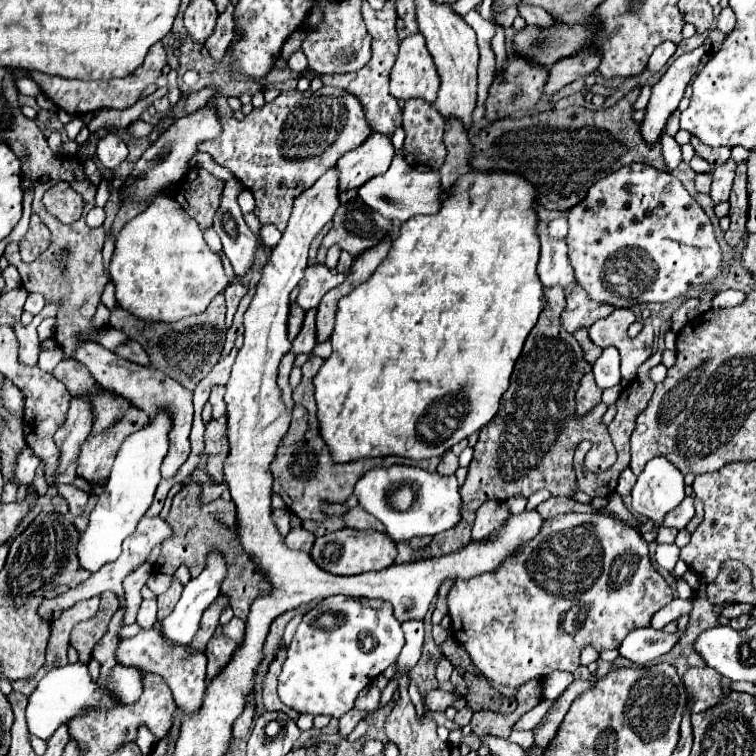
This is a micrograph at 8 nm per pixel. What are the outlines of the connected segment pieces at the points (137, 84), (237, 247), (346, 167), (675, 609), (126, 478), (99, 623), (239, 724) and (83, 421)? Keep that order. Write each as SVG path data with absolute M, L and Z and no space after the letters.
M156 43L156 45L148 51L148 55L146 55L142 67L138 67L132 75L126 75L126 77L122 77L122 79L112 79L112 81L82 81L82 79L50 77L50 75L42 75L42 73L26 73L26 71L16 71L16 69L10 69L10 71L14 73L16 79L22 77L22 75L30 75L30 77L42 87L42 93L44 93L50 101L54 101L60 109L64 109L64 111L68 111L68 113L74 113L74 115L76 115L76 113L82 115L82 113L100 111L100 109L122 109L122 107L128 109L128 107L132 107L132 105L138 101L140 93L142 93L150 83L154 83L154 81L160 77L164 65L166 65L166 51L164 51L162 43Z
M236 179L226 181L220 211L216 211L216 217L214 217L214 229L220 235L222 249L230 259L234 273L238 277L246 275L252 269L256 249L258 249L258 237L244 223L242 211L236 201L242 189L244 187L236 183Z
M372 133L360 147L344 153L338 163L338 191L360 189L372 177L386 173L394 157L394 147L388 135Z
M674 599L674 601L670 601L666 607L662 607L654 617L652 617L652 627L654 629L662 629L664 625L668 625L670 621L674 621L674 619L678 619L680 615L684 615L684 613L690 613L692 611L692 603L694 601L684 601L684 599Z
M160 411L156 419L150 421L148 427L136 431L124 439L120 445L110 477L104 485L104 493L98 495L96 507L88 515L88 527L78 543L78 563L80 569L90 573L98 571L102 565L114 561L122 551L122 541L136 531L136 523L142 519L152 501L156 485L161 481L160 467L162 459L168 453L168 431L172 427L170 415Z
M106 591L100 597L100 609L92 619L80 621L76 623L76 627L70 633L70 645L78 651L80 661L88 663L92 657L92 649L98 643L98 639L104 635L104 631L108 631L108 623L112 619L112 615L118 609L118 597L110 591Z
M246 705L244 713L236 719L234 723L234 739L244 739L254 723L254 715L256 715L256 707L254 705Z
M76 397L74 401L70 401L68 417L54 435L54 443L62 453L56 473L56 483L72 483L76 479L76 457L80 445L90 435L92 423L94 423L94 411L90 403L84 401L84 397Z

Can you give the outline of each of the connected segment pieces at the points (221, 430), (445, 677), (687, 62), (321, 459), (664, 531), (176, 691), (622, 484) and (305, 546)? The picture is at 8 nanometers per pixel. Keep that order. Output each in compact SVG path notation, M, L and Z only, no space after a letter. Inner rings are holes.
M220 417L212 423L206 425L204 433L204 443L206 443L206 463L204 463L204 473L212 477L214 483L222 483L222 465L224 459L228 457L228 439L226 439L226 417Z
M440 659L440 663L438 663L438 667L436 667L436 679L442 683L442 681L448 681L450 676L454 671L454 667L452 667L452 663L448 661L448 659Z
M698 47L690 53L680 55L670 65L670 69L664 73L664 77L652 87L646 115L640 123L640 133L642 133L644 143L654 145L658 141L658 137L662 135L662 131L666 127L668 117L678 109L684 89L692 81L692 75L696 73L704 53L706 53L704 47Z
M310 357L304 365L302 365L302 381L300 385L294 389L292 399L294 403L300 403L308 409L308 431L304 435L304 445L294 445L294 447L280 447L278 455L272 463L272 475L274 475L274 493L280 495L286 503L286 507L298 515L302 521L304 519L312 519L312 521L324 521L326 513L322 511L322 503L344 503L352 491L356 481L360 479L360 475L368 473L374 467L392 467L396 463L396 459L404 459L404 457L382 457L382 459L362 459L362 461L354 461L354 463L342 463L336 465L332 463L332 455L326 447L326 443L322 441L320 433L318 433L318 423L316 423L316 401L314 401L314 385L312 379L316 375L316 371L320 369L320 365L324 363L322 357Z
M661 526L658 530L656 542L658 544L672 544L674 543L677 534L677 529Z
M158 625L152 631L140 631L134 637L120 639L116 647L116 659L120 665L134 665L142 667L144 671L158 673L164 677L168 687L172 689L174 701L182 711L194 713L202 705L202 697L206 693L206 657L204 653L188 655L188 647L172 647L168 641L164 641Z
M624 469L624 471L620 473L620 479L618 479L618 487L616 487L616 491L618 491L622 497L624 497L624 495L630 495L634 483L636 483L636 475L634 475L630 469Z
M294 527L294 529L290 529L288 531L288 535L286 535L286 545L290 547L290 549L302 549L302 551L310 551L312 549L312 543L314 543L314 535L312 533L308 533L308 531L304 531L302 527Z

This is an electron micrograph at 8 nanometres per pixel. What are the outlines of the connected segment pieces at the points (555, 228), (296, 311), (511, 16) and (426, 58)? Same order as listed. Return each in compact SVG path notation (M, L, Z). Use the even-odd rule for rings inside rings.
M558 217L558 219L554 219L554 221L550 221L550 225L548 225L548 231L550 231L550 235L552 237L560 237L560 239L564 239L566 237L566 233L568 233L568 221L566 221L566 217Z
M292 303L290 305L290 313L288 313L288 339L290 341L294 341L296 335L300 333L302 321L304 321L304 311L296 303Z
M510 6L502 12L497 13L495 20L505 28L509 28L512 26L514 19L518 16L517 6Z
M420 33L406 37L400 43L400 53L390 73L390 93L398 101L424 99L434 103L438 87L440 77L426 49L424 37Z

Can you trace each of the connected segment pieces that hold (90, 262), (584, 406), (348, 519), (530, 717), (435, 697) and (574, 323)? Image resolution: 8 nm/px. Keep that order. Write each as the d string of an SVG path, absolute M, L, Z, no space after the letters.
M44 183L38 187L38 193L34 193L34 201L32 201L32 211L42 219L42 223L46 223L46 227L52 233L52 241L50 247L34 261L34 263L24 263L20 259L20 253L16 249L16 243L8 243L6 245L6 253L4 257L18 267L18 273L22 277L22 285L28 293L40 293L44 295L46 303L60 303L56 315L57 326L54 333L54 339L62 345L64 353L70 355L74 351L76 345L80 345L84 341L79 337L81 333L92 333L94 328L91 321L94 317L94 311L97 310L100 303L100 295L108 283L108 275L104 271L104 263L102 263L102 245L104 245L104 237L106 231L102 227L92 229L86 225L86 213L94 207L94 199L88 199L90 195L86 195L86 207L84 207L84 215L72 223L72 225L64 225L60 223L56 217L52 217L44 205L42 205L42 193L48 189L48 183Z
M588 373L580 379L580 387L576 391L576 415L582 417L590 409L594 409L600 403L602 391L596 389L596 383L592 373Z
M362 507L350 509L350 511L344 515L344 523L346 523L346 527L352 527L352 529L374 529L374 531L386 533L386 531L384 531L384 525L382 525L376 517L368 515Z
M542 699L534 709L530 709L516 725L514 725L514 731L524 731L524 729L534 729L540 721L542 721L542 717L548 713L548 709L552 707L552 703L554 701L548 701L548 699Z
M436 689L436 691L428 691L426 693L424 705L430 711L446 711L446 707L450 707L454 699L456 699L456 693L448 693L448 691Z
M574 285L572 291L566 297L566 309L564 309L564 315L562 315L560 323L568 333L574 333L582 327L588 329L598 319L608 317L614 309L616 309L614 305L592 301L580 285Z

